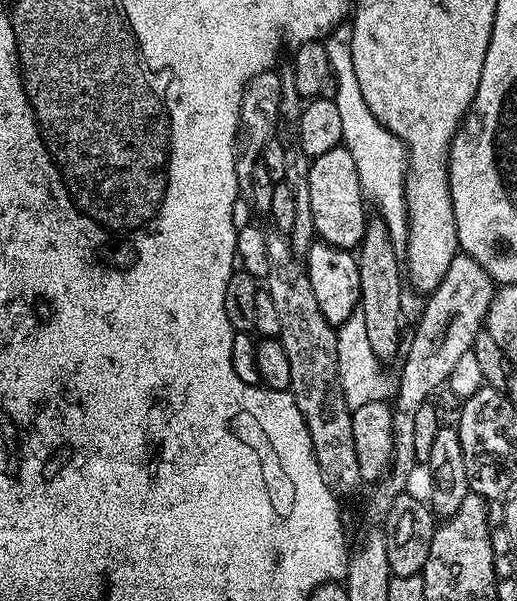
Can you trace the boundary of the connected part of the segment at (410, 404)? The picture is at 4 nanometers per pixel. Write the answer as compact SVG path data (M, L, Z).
M457 254L446 270L446 278L433 290L427 293L424 309L410 342L400 380L396 384L392 404L392 425L394 426L394 450L392 462L386 475L375 485L372 497L368 500L368 520L376 526L383 525L388 517L394 498L405 495L408 475L412 467L418 464L414 454L414 419L420 406L427 403L430 394L442 388L448 381L450 371L463 354L473 349L475 339L481 335L490 310L490 302L496 295L497 285L488 277L482 265L474 258Z

